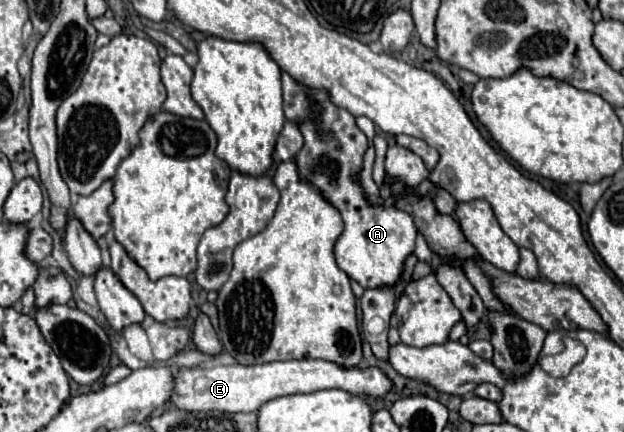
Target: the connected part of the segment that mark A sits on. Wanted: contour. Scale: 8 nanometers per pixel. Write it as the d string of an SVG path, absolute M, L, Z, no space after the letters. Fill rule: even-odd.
M310 90L310 96L316 102L320 122L314 124L306 120L298 124L304 134L304 148L298 152L296 162L300 176L312 182L322 192L322 196L340 210L344 218L344 232L334 246L336 264L362 288L394 286L404 272L406 258L414 252L414 240L416 240L414 220L410 214L396 210L394 206L390 208L368 206L360 182L352 178L362 170L362 156L368 148L364 132L356 126L354 116L348 110L338 108L328 100L328 94L324 90ZM318 126L324 126L328 132L334 134L334 138L320 140Z

